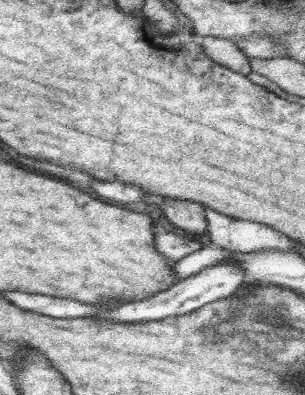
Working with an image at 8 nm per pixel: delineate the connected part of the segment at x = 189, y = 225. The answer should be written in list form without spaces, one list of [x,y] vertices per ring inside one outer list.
[[[164,197],[164,203],[160,208],[174,227],[197,235],[206,234],[209,224],[206,218],[206,207],[203,204]]]

